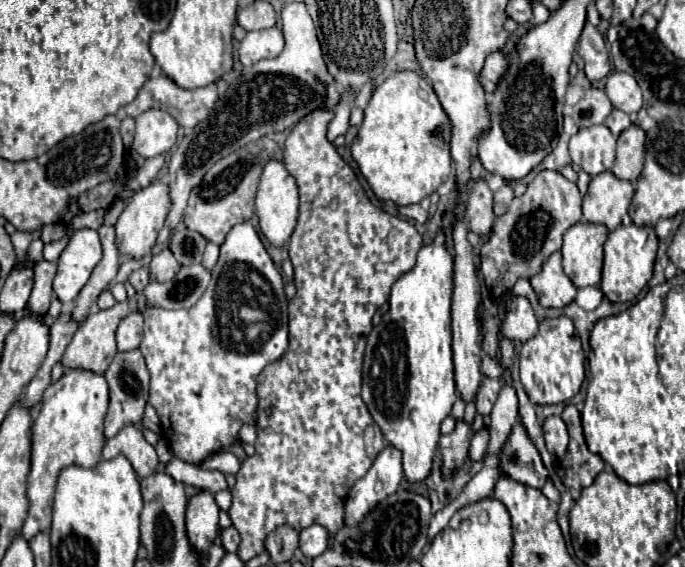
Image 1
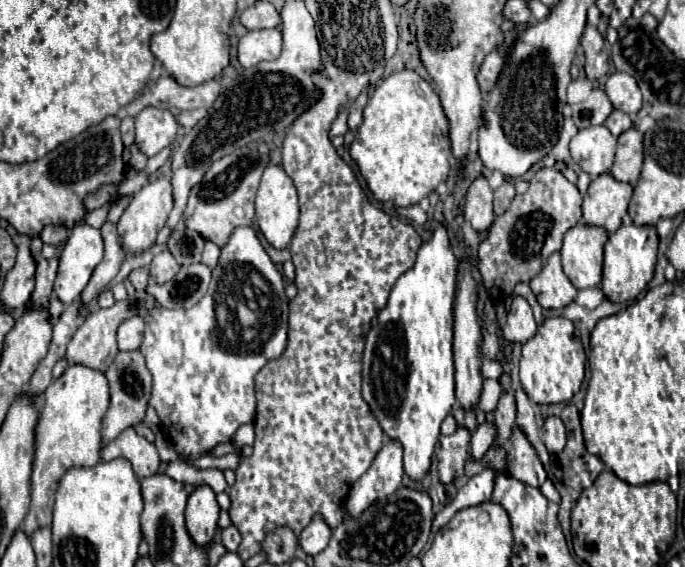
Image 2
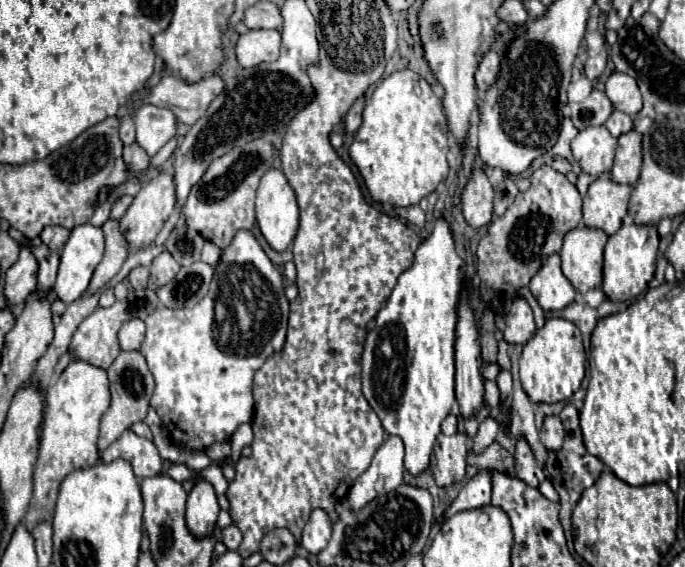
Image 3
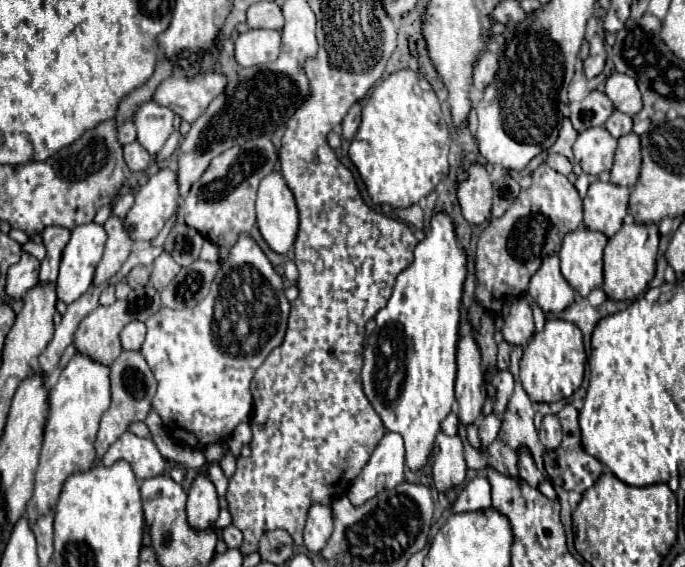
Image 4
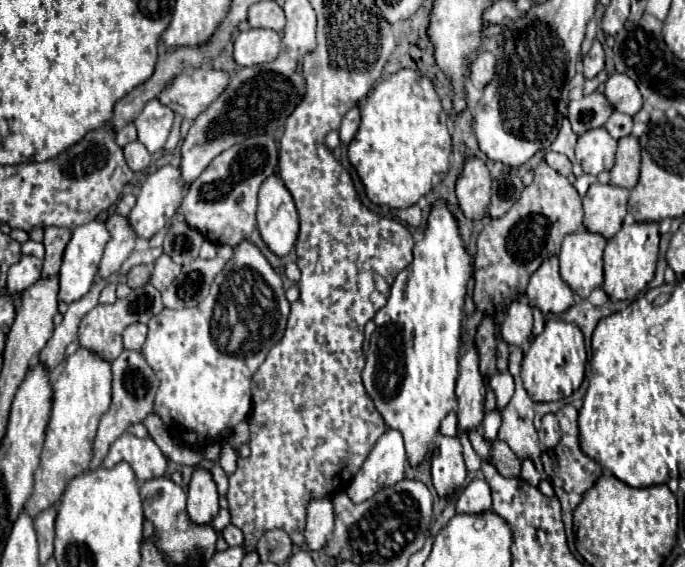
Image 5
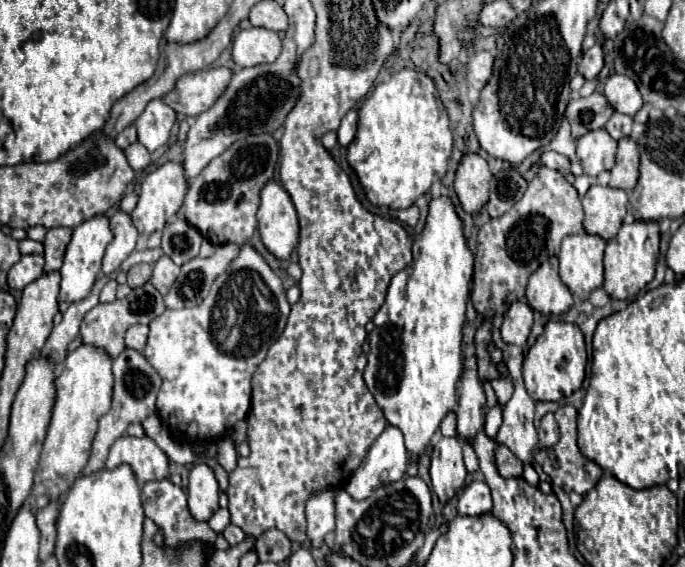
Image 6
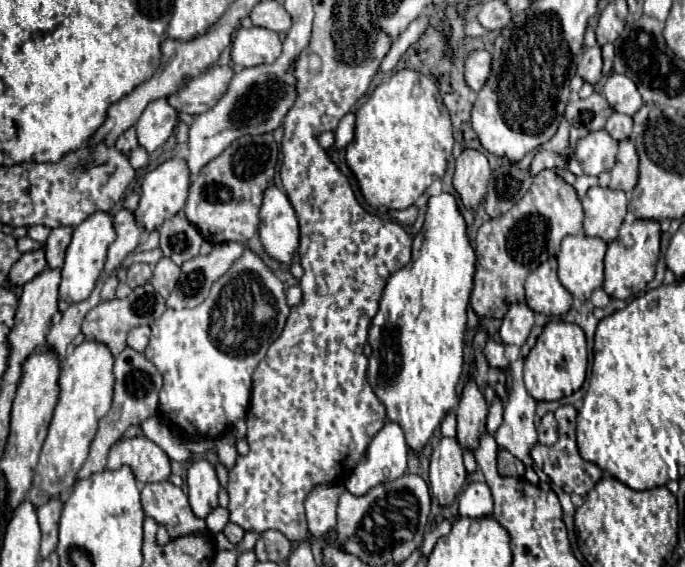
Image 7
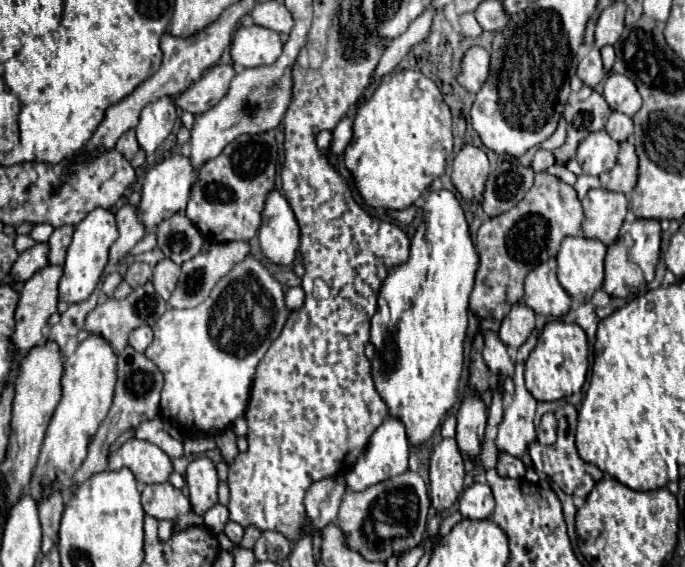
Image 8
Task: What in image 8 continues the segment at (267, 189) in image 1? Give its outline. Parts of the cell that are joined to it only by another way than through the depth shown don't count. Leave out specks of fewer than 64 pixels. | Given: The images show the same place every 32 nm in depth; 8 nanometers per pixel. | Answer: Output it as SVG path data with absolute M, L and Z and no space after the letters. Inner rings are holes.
M270 190L262 210L260 224L262 252L276 264L290 266L300 244L300 230L296 216L280 190Z

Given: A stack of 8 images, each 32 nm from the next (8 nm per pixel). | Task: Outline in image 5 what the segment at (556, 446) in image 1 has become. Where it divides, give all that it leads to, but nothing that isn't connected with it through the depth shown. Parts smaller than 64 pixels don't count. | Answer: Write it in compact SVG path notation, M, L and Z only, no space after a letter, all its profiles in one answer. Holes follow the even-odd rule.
M546 414L542 418L542 428L540 428L540 442L544 448L554 448L560 442L560 426L554 414Z

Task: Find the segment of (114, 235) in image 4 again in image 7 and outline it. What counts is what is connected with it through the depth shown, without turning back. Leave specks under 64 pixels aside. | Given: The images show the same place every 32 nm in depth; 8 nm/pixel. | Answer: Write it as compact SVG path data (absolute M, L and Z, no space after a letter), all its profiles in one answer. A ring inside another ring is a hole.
M124 208L118 210L112 216L112 222L114 222L114 230L116 230L116 240L108 246L108 254L106 254L106 262L104 262L106 274L120 268L122 260L130 252L134 252L134 248L138 246L138 240L142 236L142 232L134 220L134 214L130 210L124 210Z

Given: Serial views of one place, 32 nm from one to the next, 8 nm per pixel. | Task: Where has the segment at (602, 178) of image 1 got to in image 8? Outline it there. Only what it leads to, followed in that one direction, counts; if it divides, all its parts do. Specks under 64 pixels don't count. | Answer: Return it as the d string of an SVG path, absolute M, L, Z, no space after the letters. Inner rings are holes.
M604 188L590 190L584 200L584 236L596 238L606 246L616 240L618 230L628 212L628 200L622 192L612 192Z

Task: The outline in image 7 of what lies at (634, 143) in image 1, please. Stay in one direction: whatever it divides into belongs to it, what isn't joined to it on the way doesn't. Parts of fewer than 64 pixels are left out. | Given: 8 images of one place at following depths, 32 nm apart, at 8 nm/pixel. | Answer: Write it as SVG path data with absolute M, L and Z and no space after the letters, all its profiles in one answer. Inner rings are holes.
M622 140L616 156L616 166L610 170L610 188L632 192L638 180L638 154L632 140Z

